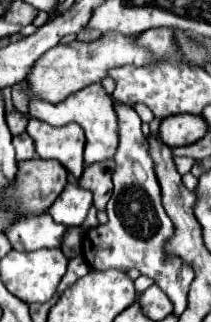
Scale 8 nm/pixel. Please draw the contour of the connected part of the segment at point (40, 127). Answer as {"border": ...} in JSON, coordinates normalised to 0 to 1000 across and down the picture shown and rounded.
{"border":[[[142,370],[123,407],[171,444],[180,488],[284,500],[360,556],[379,556],[398,531],[398,407],[379,388],[322,382],[303,394],[246,394],[180,370]]]}

